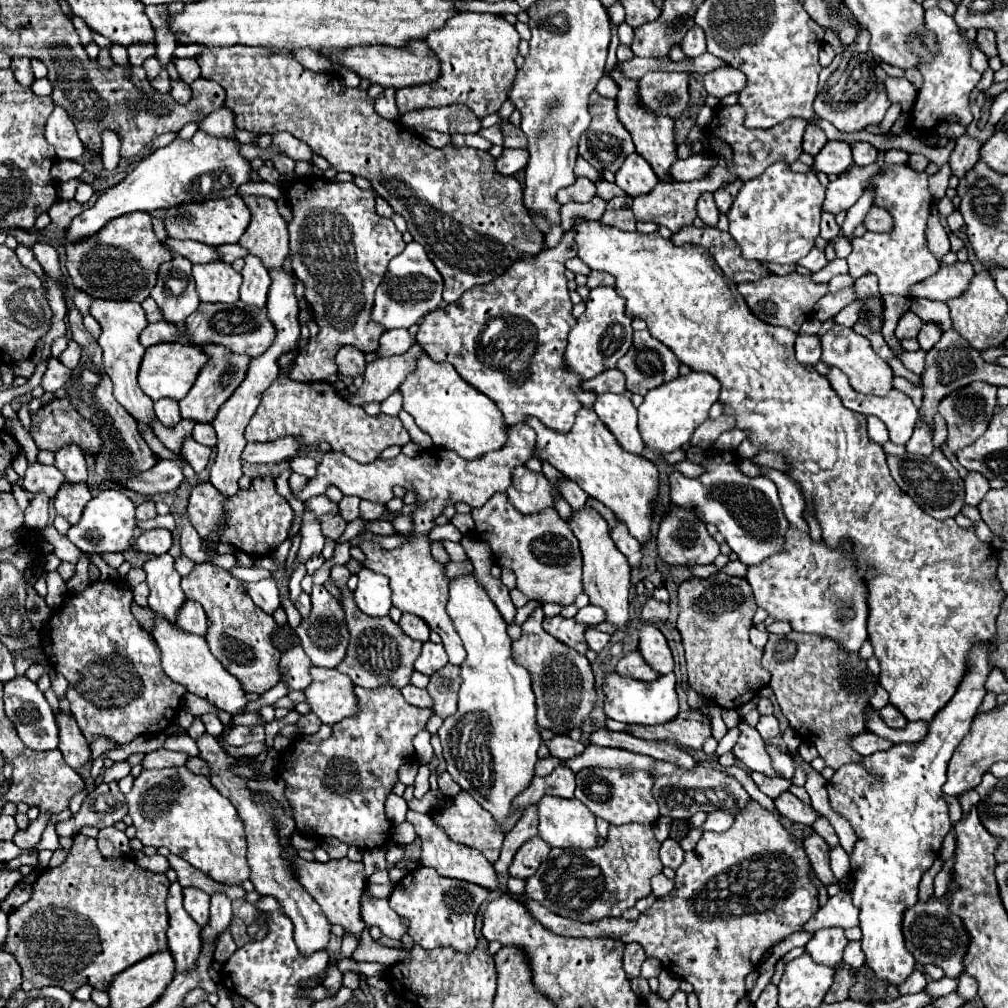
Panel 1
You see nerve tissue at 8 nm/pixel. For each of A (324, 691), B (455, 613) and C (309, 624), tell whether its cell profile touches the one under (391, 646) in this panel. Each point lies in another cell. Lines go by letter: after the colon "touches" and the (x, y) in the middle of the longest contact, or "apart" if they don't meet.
A: touches (345, 674)
B: apart
C: touches (347, 632)

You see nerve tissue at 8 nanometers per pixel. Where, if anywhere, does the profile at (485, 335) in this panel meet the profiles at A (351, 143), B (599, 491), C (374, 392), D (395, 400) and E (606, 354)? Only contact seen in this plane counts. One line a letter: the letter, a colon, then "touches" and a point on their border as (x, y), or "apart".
A: touches (483, 283)
B: touches (552, 428)
C: touches (422, 345)
D: apart
E: touches (565, 351)

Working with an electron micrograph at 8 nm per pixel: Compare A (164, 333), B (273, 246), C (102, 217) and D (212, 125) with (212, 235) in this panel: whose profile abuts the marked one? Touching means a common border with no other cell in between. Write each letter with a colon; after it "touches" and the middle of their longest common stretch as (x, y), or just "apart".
A: apart
B: touches (250, 218)
C: touches (199, 202)
D: apart

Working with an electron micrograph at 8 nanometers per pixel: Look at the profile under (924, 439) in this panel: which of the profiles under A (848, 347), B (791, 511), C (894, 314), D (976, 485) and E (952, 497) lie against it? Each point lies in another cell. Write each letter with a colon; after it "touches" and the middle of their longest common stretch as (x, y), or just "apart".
A: apart
B: apart
C: apart
D: apart
E: touches (920, 456)

